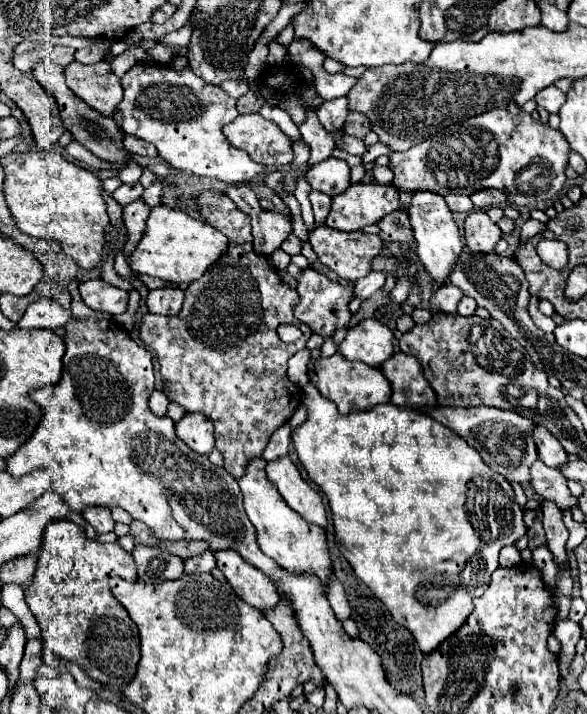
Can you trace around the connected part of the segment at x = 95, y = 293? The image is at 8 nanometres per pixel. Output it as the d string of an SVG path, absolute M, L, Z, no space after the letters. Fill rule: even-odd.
M92 278L80 284L80 296L86 306L108 312L112 316L124 314L128 308L128 292L104 282L102 278Z

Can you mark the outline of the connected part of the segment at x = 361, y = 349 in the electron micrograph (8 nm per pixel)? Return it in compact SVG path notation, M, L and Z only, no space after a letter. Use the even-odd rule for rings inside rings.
M364 320L350 328L338 352L346 360L362 360L364 364L376 368L382 366L394 354L394 334L388 326L378 320Z

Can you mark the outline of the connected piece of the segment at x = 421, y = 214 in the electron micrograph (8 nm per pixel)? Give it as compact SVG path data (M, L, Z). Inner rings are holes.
M414 192L412 202L408 206L408 216L410 216L410 226L412 226L416 242L418 242L416 252L418 252L420 260L424 262L424 266L428 268L428 272L432 274L432 278L436 280L436 286L442 286L448 280L448 274L454 268L456 258L462 252L462 240L460 240L458 226L454 224L452 212L440 194Z

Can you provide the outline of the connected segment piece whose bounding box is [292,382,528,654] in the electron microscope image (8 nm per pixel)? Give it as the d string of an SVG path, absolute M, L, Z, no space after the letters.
M308 382L302 390L304 390L302 404L308 408L308 420L292 432L292 440L294 440L294 448L298 452L298 458L300 458L300 462L304 464L304 468L308 472L308 478L312 482L316 482L322 488L322 492L326 494L326 498L328 498L328 504L332 508L336 544L338 544L342 556L350 562L350 566L356 572L356 576L370 586L374 596L384 602L384 606L390 610L392 618L400 626L404 626L404 628L408 628L412 632L412 636L416 638L416 642L418 642L418 646L422 650L422 654L436 652L440 648L440 644L444 640L448 640L466 622L466 618L472 614L474 598L484 594L484 590L488 588L492 572L498 568L500 548L504 548L506 544L516 544L522 536L528 534L528 528L526 528L524 518L522 518L524 512L516 502L516 494L514 494L512 486L506 482L504 476L492 472L482 462L478 450L468 446L468 442L464 438L460 438L454 430L450 430L448 426L442 426L440 422L436 422L434 418L430 418L430 416L426 416L422 412L416 414L416 410L404 410L404 408L392 406L388 402L388 404L374 406L368 412L356 412L356 414L342 416L338 412L336 404L332 400L324 398L312 382Z

